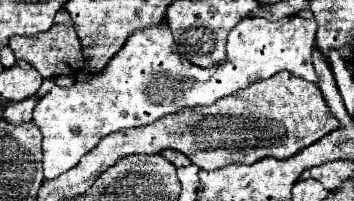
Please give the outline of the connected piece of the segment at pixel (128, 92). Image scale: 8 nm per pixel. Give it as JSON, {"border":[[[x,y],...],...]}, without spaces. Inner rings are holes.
{"border":[[[288,16],[276,22],[264,18],[244,18],[226,40],[226,58],[212,66],[200,68],[174,50],[170,28],[160,22],[150,30],[138,30],[130,42],[110,60],[110,64],[90,76],[86,82],[74,82],[68,88],[54,86],[34,110],[34,124],[42,132],[42,167],[44,178],[52,180],[68,172],[98,142],[118,130],[146,126],[168,114],[210,106],[218,98],[226,98],[258,80],[272,78],[280,70],[298,74],[318,84],[312,66],[312,48],[316,38],[316,22]]]}

